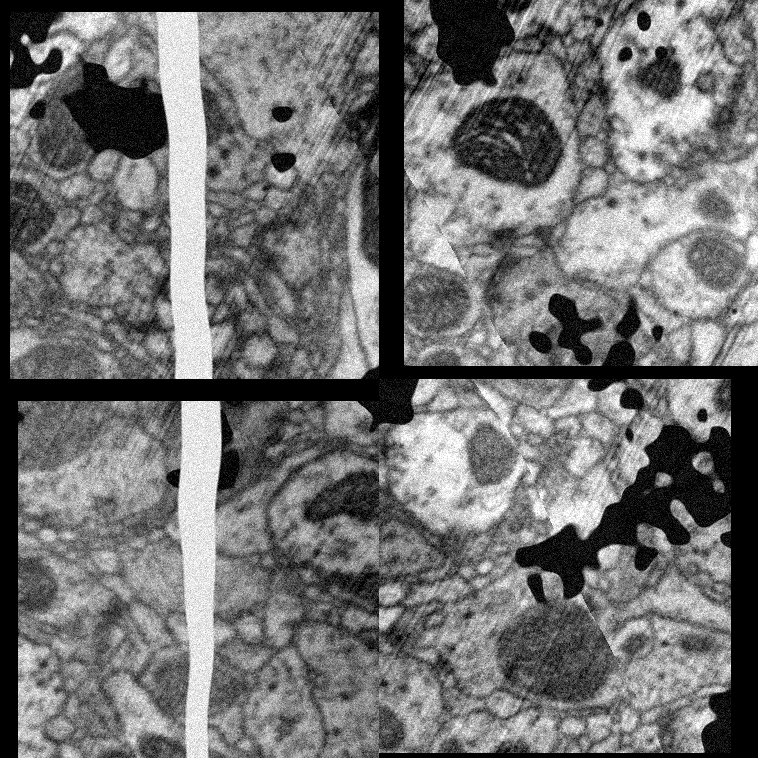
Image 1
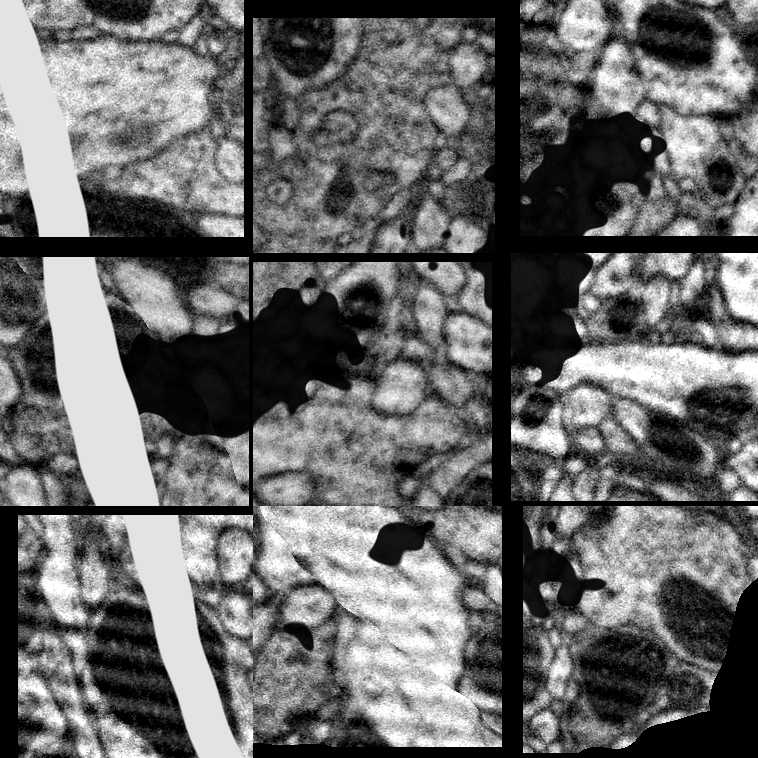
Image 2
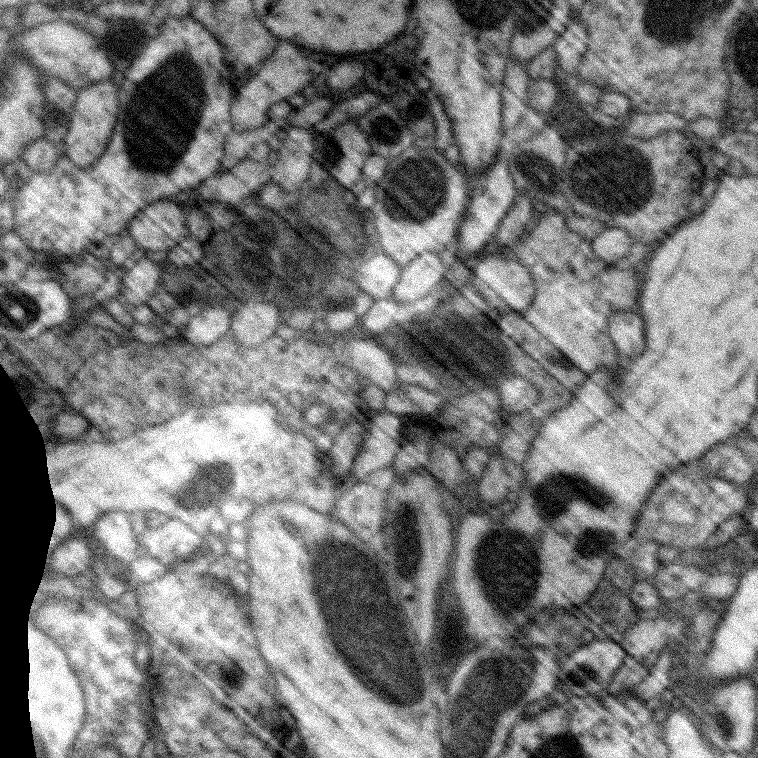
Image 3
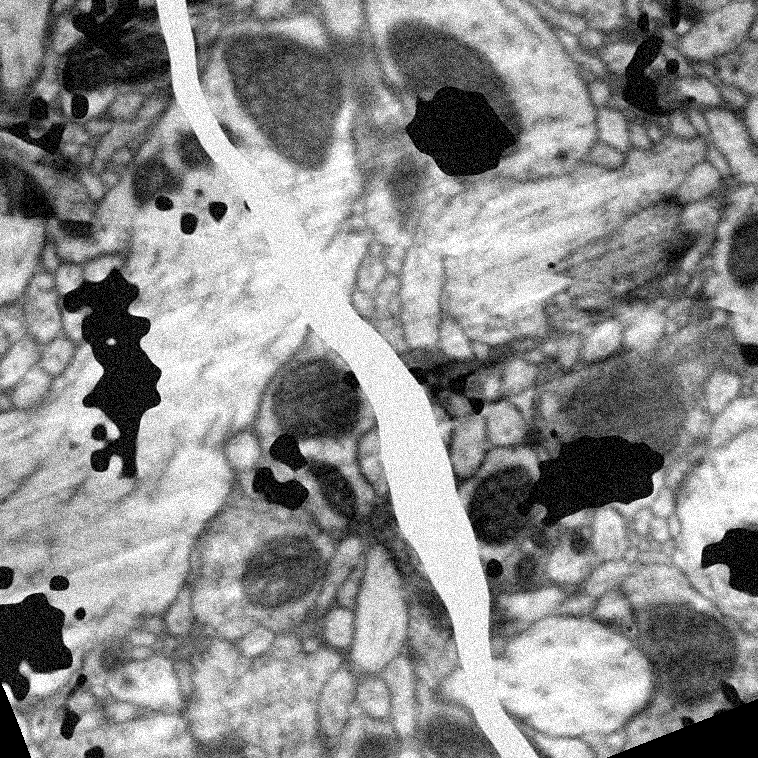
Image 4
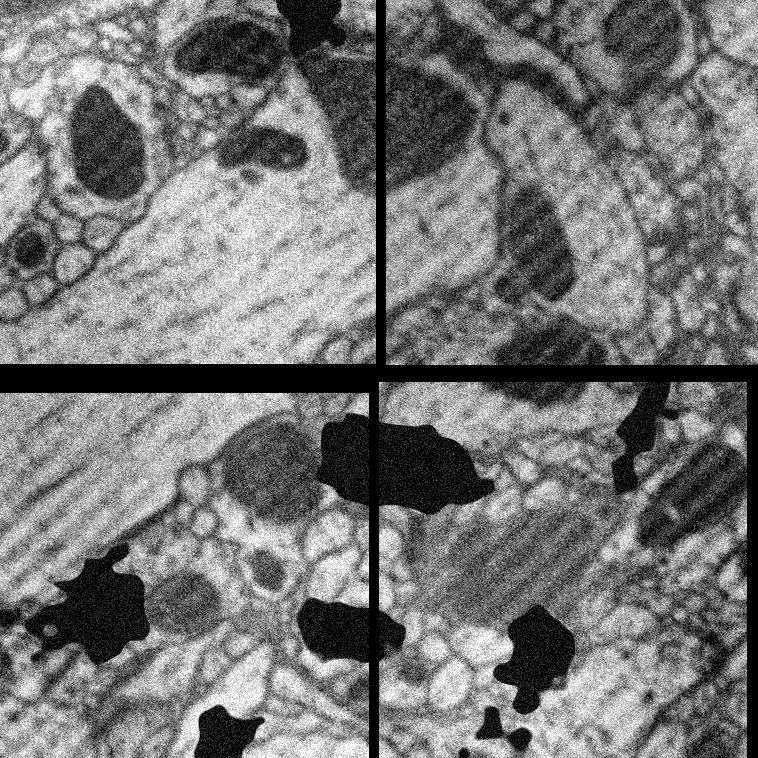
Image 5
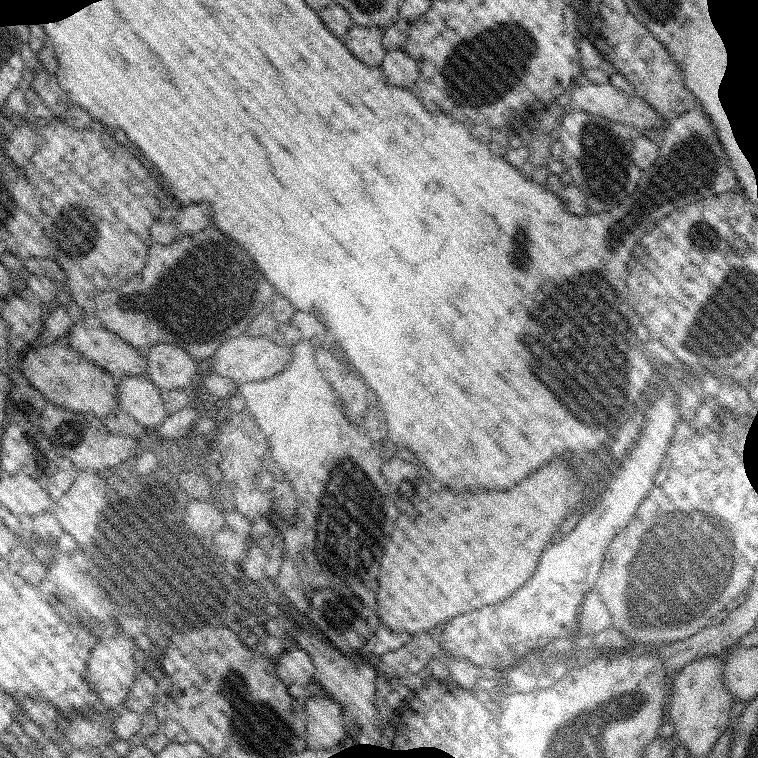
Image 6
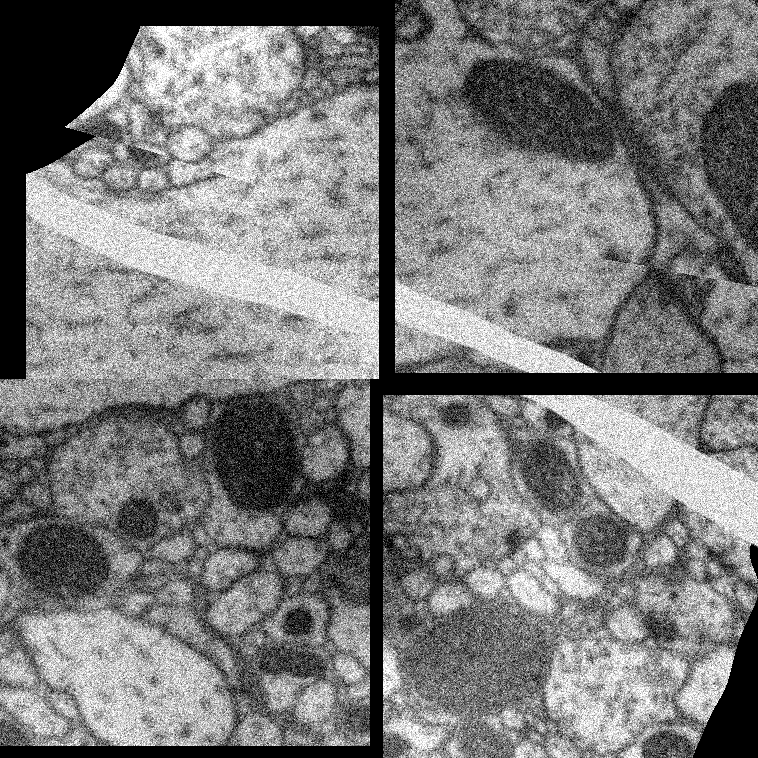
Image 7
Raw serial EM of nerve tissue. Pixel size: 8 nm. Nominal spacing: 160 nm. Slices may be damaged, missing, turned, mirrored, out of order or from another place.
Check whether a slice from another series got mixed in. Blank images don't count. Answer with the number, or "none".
1

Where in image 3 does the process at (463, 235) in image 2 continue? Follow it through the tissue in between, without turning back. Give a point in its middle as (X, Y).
(377, 274)

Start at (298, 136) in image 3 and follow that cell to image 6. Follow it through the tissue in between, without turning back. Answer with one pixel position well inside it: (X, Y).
(17, 495)

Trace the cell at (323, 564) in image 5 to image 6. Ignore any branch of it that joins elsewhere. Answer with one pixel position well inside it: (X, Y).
(109, 354)

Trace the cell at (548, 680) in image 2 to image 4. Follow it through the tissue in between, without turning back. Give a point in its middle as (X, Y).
(153, 684)

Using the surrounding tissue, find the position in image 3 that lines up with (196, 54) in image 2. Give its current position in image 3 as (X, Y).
(271, 572)

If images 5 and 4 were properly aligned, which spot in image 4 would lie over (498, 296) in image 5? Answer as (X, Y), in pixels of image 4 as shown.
(458, 183)

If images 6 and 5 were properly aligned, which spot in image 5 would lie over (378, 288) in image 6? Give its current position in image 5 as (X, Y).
(308, 290)

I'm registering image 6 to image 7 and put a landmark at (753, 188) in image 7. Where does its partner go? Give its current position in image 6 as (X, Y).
(659, 583)

